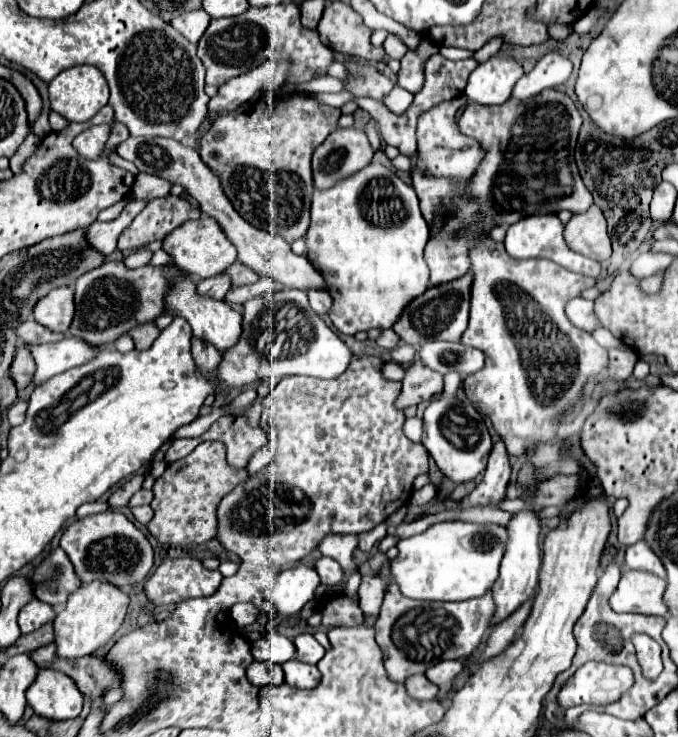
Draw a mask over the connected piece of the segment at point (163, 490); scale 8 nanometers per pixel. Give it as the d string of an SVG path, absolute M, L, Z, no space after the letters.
M202 442L194 452L190 452L190 456L168 464L166 472L156 478L156 484L152 488L154 500L150 504L154 518L146 524L146 528L152 536L156 536L158 542L168 546L194 546L216 538L216 508L220 500L228 492L232 492L234 486L248 480L246 470L230 470L230 466L226 466L224 450L226 448L222 446L222 442Z

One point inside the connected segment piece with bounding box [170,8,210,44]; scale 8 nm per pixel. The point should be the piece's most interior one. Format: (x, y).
(191, 24)

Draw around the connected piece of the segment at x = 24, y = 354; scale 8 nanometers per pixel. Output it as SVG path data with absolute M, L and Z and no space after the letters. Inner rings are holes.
M18 346L16 356L12 360L12 366L10 366L10 376L12 376L18 392L22 392L32 382L34 370L36 370L36 366L34 366L34 358L30 354L30 348Z

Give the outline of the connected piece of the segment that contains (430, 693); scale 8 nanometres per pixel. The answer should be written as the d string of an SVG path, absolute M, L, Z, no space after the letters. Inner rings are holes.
M416 674L416 676L410 676L406 682L406 690L412 698L416 700L436 700L440 688L434 686L424 674Z

